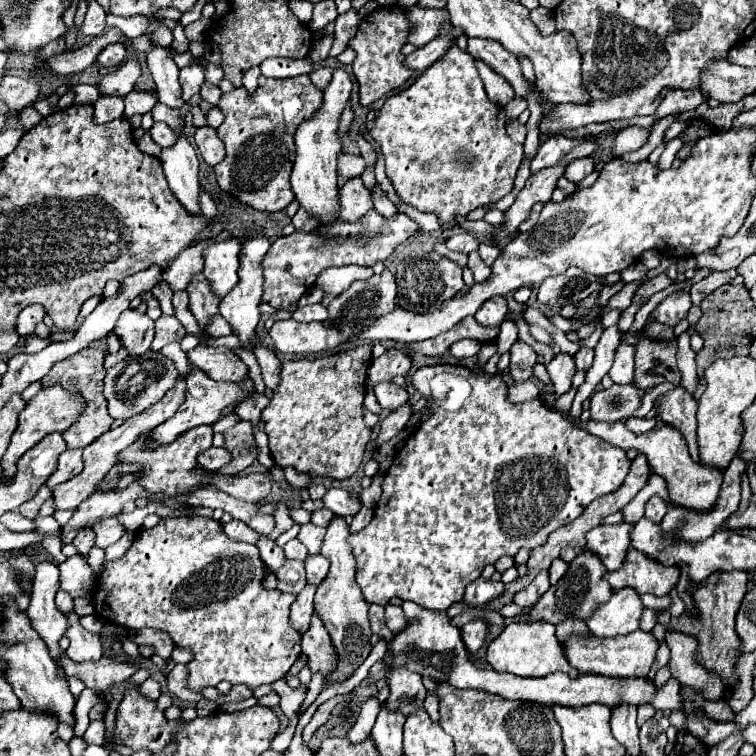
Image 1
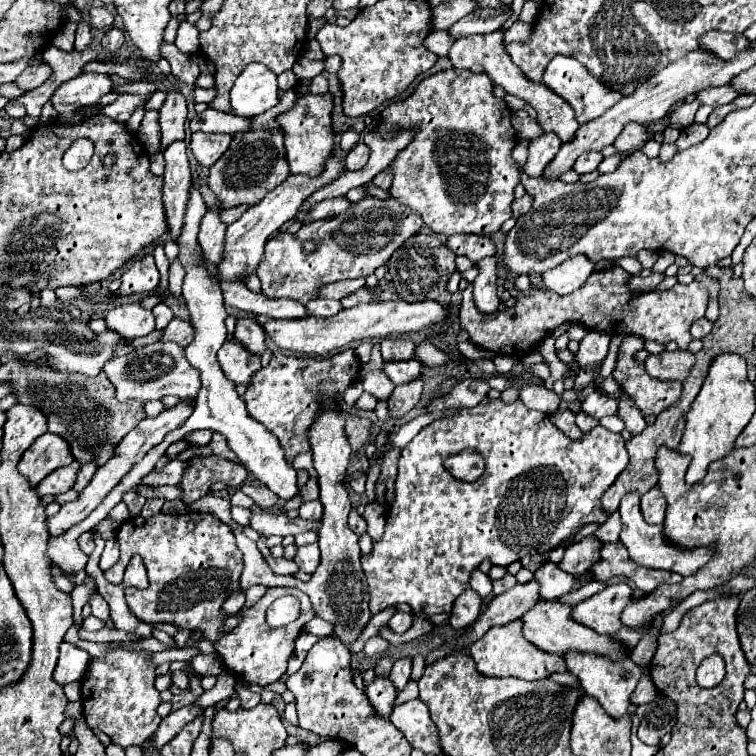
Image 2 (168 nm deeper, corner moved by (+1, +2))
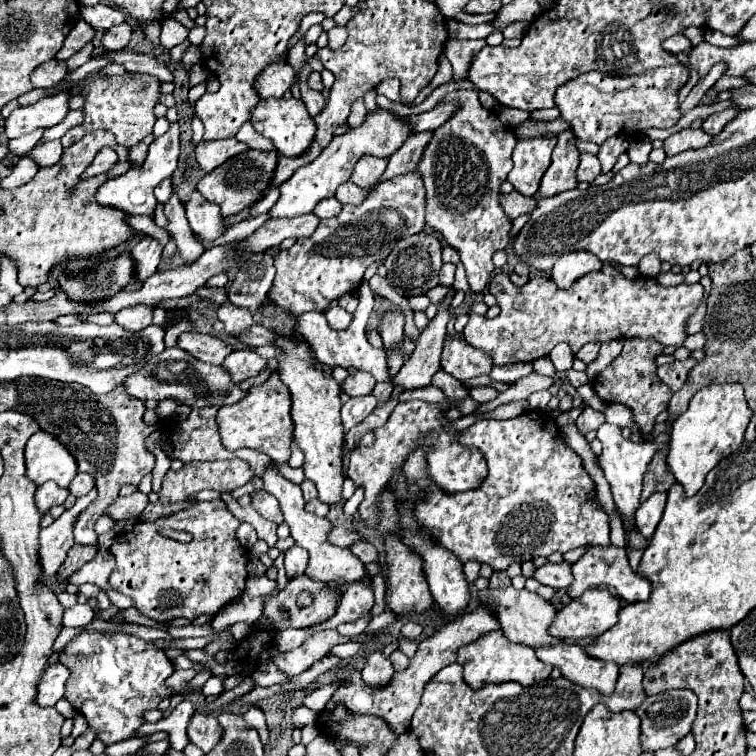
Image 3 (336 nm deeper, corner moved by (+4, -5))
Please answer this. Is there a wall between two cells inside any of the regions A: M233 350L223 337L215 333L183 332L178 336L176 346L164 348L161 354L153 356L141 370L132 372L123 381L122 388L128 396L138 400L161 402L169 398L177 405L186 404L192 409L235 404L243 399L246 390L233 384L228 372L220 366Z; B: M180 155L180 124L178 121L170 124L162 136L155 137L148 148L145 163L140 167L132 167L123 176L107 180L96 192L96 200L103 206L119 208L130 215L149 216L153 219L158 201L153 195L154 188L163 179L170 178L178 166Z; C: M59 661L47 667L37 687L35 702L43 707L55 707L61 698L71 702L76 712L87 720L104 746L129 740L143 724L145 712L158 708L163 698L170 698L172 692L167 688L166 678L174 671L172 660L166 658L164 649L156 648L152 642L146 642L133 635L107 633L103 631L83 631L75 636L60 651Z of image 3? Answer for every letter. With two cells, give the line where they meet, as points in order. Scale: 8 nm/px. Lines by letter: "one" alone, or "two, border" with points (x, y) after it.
A: two, border (176, 345), (197, 359), (219, 365)
B: one
C: two, border (59, 661), (64, 663), (70, 672), (65, 682), (64, 696)

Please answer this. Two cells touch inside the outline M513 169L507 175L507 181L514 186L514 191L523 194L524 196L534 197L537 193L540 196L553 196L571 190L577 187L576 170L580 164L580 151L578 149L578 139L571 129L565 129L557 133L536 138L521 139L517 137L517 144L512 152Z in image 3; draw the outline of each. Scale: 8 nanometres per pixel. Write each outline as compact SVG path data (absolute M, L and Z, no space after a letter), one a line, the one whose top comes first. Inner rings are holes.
M571 129L560 131L556 137L557 143L553 149L551 165L540 182L540 196L553 196L577 187L576 170L580 164L578 139Z
M554 134L529 139L517 137L512 152L514 166L507 175L507 181L513 184L514 191L528 197L538 193L543 175L551 165L556 143Z

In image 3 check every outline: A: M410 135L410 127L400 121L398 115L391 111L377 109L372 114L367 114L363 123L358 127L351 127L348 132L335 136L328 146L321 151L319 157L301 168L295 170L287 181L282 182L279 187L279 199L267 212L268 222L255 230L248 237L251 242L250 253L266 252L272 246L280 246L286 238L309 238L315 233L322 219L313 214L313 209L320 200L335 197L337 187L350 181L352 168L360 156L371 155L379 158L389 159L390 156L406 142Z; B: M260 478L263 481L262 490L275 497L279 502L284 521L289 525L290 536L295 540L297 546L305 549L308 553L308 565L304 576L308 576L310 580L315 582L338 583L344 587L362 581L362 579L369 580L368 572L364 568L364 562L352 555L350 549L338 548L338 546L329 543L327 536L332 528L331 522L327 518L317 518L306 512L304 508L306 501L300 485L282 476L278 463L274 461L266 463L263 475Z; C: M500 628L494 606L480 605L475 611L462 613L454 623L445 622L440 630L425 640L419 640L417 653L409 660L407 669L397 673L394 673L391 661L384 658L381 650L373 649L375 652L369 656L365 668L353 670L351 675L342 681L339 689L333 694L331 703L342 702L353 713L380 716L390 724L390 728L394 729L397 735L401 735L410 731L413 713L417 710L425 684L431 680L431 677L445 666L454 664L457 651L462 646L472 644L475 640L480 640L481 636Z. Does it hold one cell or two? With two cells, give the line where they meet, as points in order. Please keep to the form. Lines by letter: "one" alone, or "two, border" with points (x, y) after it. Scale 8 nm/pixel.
A: two, border (311, 212), (289, 218), (272, 219), (268, 222)
B: one
C: two, border (359, 669), (364, 682), (376, 690), (380, 690), (390, 681), (393, 672)

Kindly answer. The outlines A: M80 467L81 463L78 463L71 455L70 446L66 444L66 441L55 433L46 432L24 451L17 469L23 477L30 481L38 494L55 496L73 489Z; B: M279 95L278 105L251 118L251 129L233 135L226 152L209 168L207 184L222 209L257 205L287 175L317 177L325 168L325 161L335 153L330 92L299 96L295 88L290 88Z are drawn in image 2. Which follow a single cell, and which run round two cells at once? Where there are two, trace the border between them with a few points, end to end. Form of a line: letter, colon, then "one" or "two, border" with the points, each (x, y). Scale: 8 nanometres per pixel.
A: two, border (74, 460), (66, 466), (56, 468), (50, 472), (36, 487)
B: two, border (299, 96), (290, 108), (276, 117), (282, 134), (285, 160), (291, 173)

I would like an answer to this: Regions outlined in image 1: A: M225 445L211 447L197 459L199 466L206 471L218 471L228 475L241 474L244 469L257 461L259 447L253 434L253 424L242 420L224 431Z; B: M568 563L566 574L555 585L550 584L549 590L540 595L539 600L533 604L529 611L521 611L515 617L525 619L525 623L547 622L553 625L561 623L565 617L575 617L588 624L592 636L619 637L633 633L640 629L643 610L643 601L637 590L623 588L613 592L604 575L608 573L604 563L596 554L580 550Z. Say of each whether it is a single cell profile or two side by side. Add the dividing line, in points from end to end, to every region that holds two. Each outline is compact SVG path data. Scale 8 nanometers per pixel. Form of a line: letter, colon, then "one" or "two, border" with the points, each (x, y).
A: two, border (224, 445), (231, 454), (231, 459), (217, 470)
B: two, border (614, 592), (592, 614), (587, 622)

